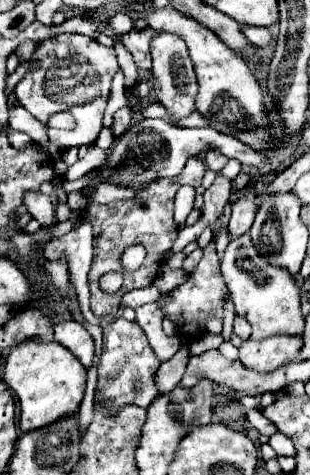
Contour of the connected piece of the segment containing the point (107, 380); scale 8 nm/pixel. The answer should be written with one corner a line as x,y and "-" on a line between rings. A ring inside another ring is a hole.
118,319
114,323
108,323
102,327
102,353
98,361
98,385
96,385
96,401
100,399
104,405
104,413
114,415
118,413
124,405
138,405
138,407
148,407
154,397
158,395
156,389
156,371
160,367
160,359
148,345
146,333
140,329
138,323

